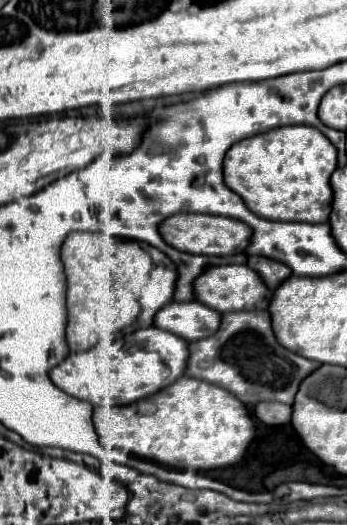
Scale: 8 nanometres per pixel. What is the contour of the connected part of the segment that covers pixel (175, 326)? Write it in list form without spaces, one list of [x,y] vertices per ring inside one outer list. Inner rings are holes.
[[[171,302],[155,316],[155,326],[169,330],[189,342],[213,336],[221,326],[221,314],[201,302]]]

